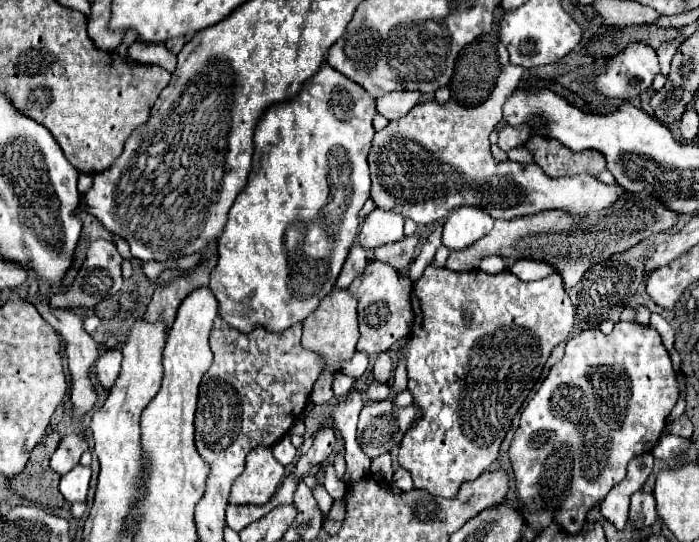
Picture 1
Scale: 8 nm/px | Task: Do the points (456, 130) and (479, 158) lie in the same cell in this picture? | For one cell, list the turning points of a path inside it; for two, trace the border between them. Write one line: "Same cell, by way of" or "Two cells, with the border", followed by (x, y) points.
Same cell, by way of (469, 145)

